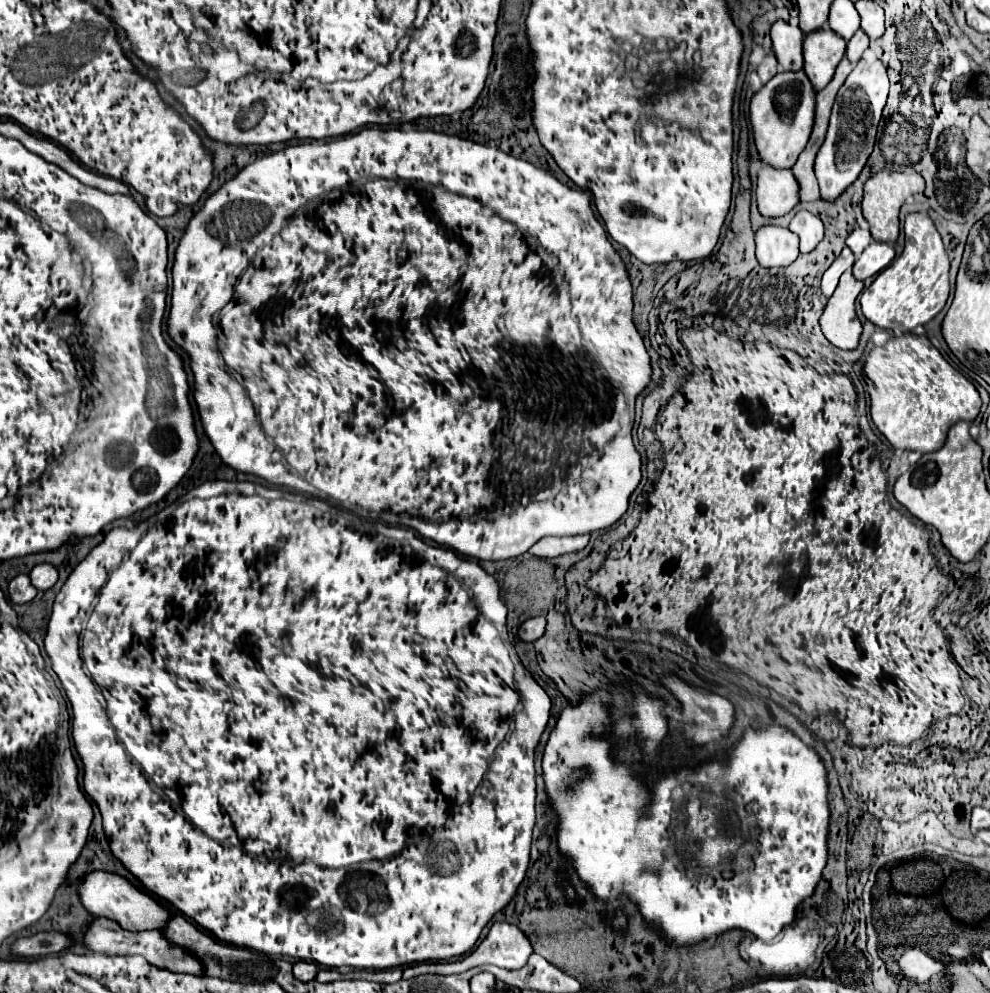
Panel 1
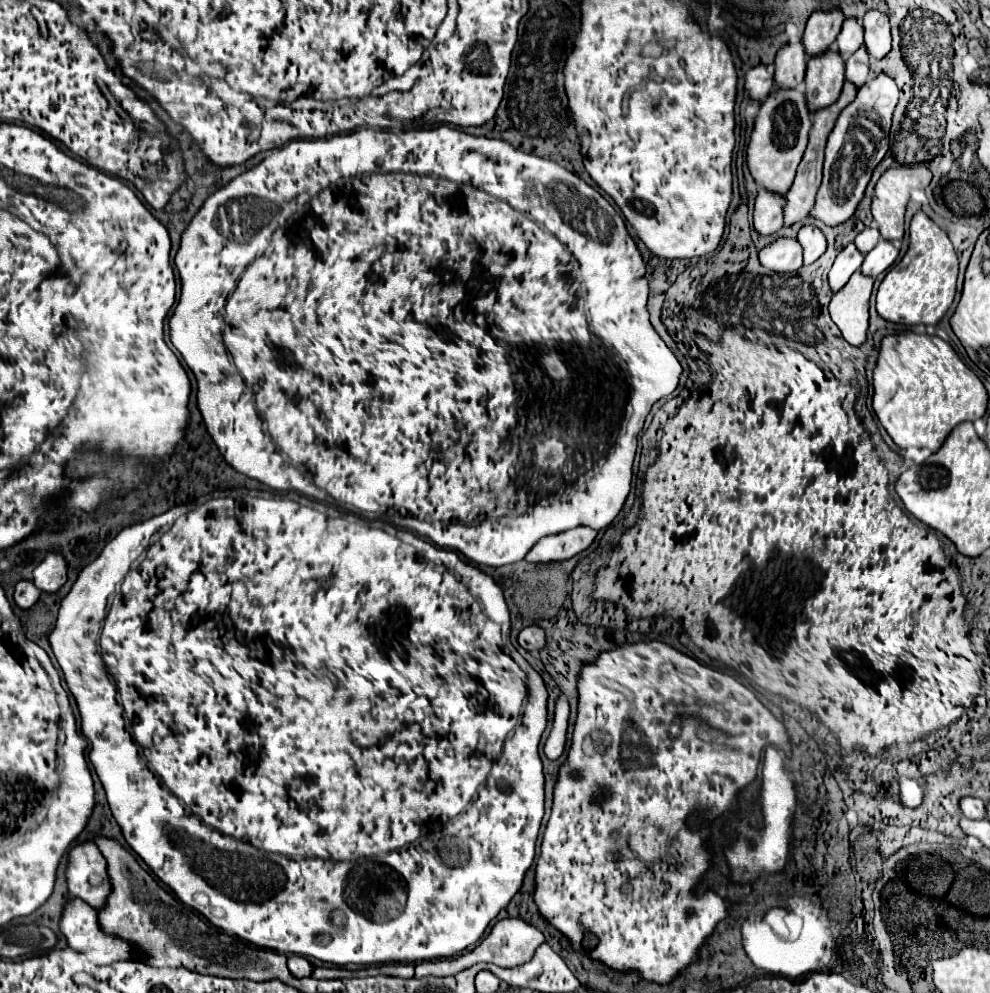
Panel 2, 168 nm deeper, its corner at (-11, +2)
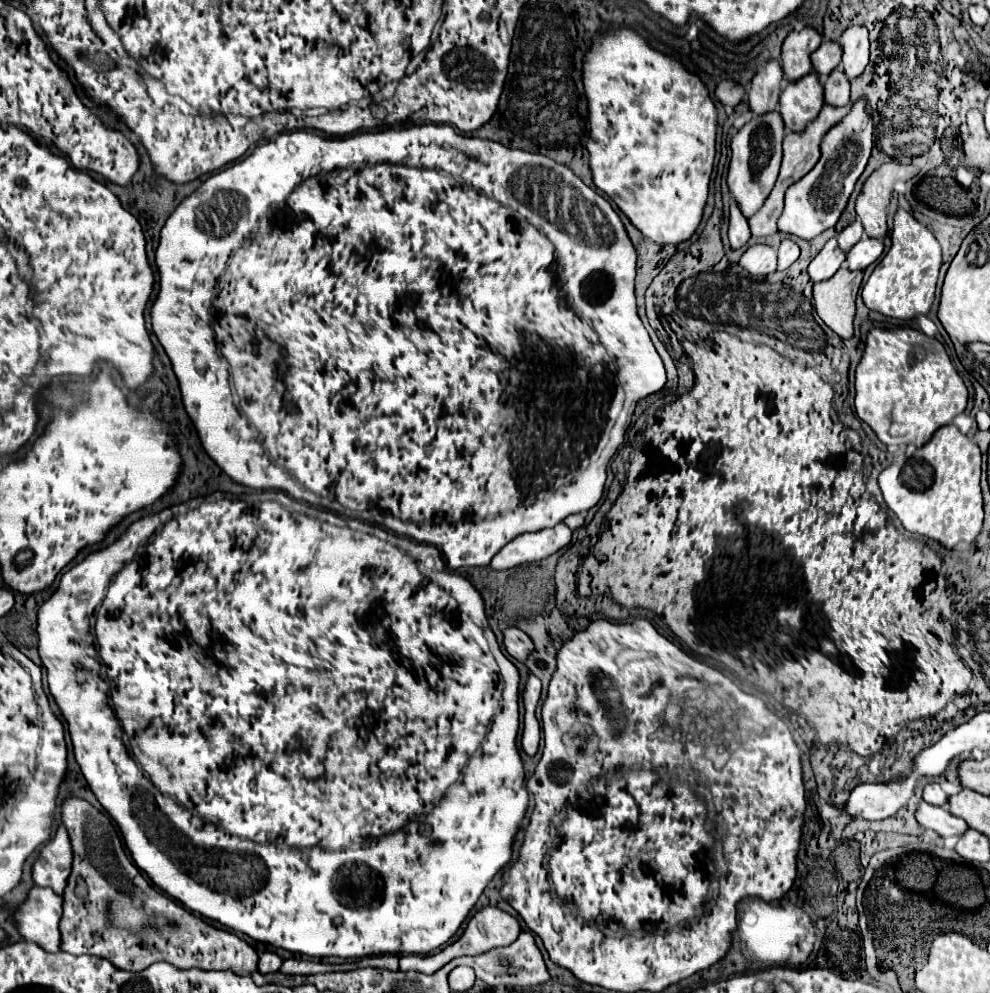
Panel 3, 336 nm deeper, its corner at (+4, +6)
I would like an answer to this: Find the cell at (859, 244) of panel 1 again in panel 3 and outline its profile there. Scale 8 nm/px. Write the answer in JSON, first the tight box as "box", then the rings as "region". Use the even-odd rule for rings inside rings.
{"box":[837,220,863,252],"region":[[[861,220],[851,222],[837,238],[839,238],[839,248],[843,252],[849,252],[863,238],[863,224],[861,224]]]}

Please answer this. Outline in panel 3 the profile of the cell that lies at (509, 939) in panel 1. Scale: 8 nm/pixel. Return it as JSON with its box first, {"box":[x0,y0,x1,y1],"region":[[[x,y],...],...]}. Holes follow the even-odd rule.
{"box":[399,906,519,974],"region":[[[485,906],[481,910],[477,910],[471,920],[467,922],[467,928],[463,930],[461,938],[455,940],[453,944],[447,944],[443,950],[435,952],[435,954],[429,954],[429,956],[399,956],[399,966],[403,972],[407,970],[417,970],[417,972],[425,972],[425,974],[433,974],[437,972],[439,968],[443,968],[447,962],[451,962],[453,958],[459,958],[459,956],[475,956],[475,954],[483,954],[491,948],[497,948],[497,946],[509,946],[517,936],[519,936],[519,922],[509,916],[507,912],[495,908],[495,906]]]}

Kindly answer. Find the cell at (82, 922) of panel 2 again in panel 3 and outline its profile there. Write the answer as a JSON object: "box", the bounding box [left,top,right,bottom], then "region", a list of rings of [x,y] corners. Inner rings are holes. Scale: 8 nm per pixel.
{"box":[11,886,63,952],"region":[[[33,886],[27,898],[11,914],[23,940],[31,940],[47,952],[59,952],[59,918],[63,898],[51,888]]]}

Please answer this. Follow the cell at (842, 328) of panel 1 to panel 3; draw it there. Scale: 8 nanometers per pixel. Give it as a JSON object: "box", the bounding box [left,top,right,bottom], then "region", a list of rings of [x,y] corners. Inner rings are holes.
{"box":[813,266,863,338],"region":[[[841,266],[829,280],[813,284],[817,314],[841,338],[853,336],[855,298],[861,280],[863,280],[863,270],[851,272],[847,266]]]}

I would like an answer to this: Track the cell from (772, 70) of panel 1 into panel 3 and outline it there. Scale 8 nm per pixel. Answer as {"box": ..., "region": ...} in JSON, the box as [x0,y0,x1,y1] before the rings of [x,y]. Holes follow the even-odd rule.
{"box":[715,80,743,106],"region":[[[723,80],[717,84],[715,88],[715,98],[723,104],[723,106],[737,106],[741,102],[743,96],[743,86],[735,84],[733,80]]]}

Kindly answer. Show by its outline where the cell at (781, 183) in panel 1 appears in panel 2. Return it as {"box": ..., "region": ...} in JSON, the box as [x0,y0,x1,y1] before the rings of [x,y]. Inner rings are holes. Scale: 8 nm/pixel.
{"box":[754,188,786,234],"region":[[[758,188],[754,204],[754,228],[760,234],[774,234],[784,226],[784,200],[786,196],[776,196],[776,192]]]}

